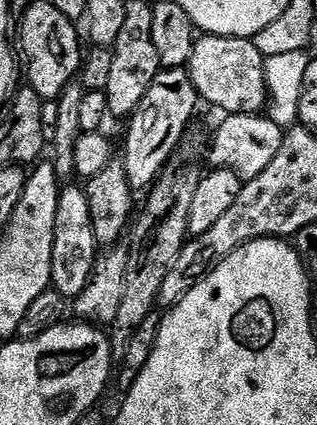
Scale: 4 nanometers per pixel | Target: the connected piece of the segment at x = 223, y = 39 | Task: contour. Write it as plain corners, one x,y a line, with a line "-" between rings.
202,34
192,49
189,77
198,96
223,110
224,114
261,113
268,104
265,77
266,58
252,38

